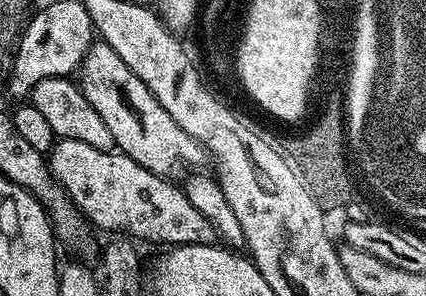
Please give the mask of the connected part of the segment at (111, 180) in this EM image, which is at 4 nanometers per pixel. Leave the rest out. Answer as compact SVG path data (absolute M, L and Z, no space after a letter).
M57 138L47 155L47 161L53 179L64 188L73 205L92 225L94 222L101 230L113 230L109 232L120 232L125 236L132 235L142 243L166 242L164 245L169 248L195 244L208 246L214 241L215 231L212 224L205 219L203 212L199 212L199 208L195 208L195 204L191 204L191 200L187 200L184 189L180 185L176 186L176 181L143 168L143 164L135 164L135 160L123 153L91 148L91 144L83 144L83 140Z

